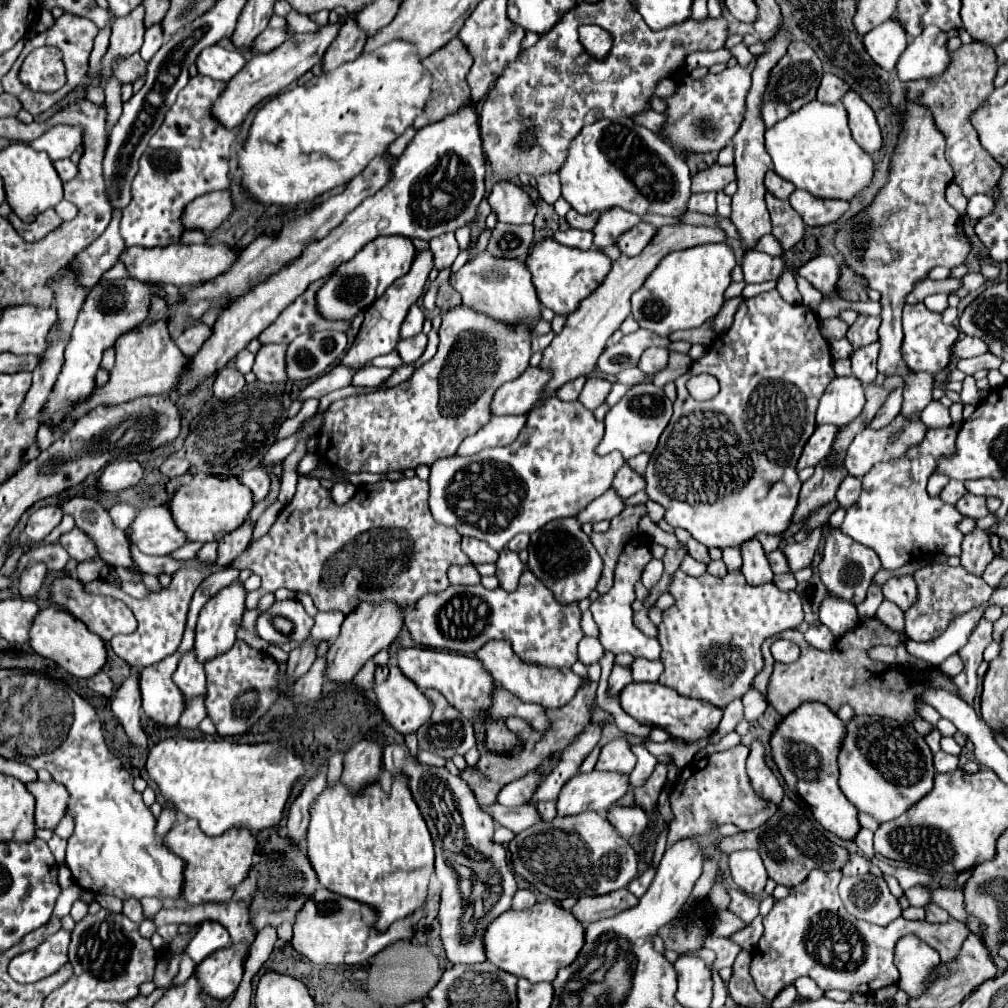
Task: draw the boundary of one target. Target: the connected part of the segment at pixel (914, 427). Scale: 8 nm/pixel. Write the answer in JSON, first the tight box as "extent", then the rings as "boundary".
{"extent":[845,414,927,476],"boundary":[[[899,414],[897,420],[893,420],[893,424],[873,432],[871,428],[865,428],[863,432],[859,432],[855,436],[855,440],[851,442],[851,446],[847,448],[847,454],[845,454],[845,468],[849,472],[849,476],[865,476],[865,472],[869,472],[869,468],[873,468],[873,464],[879,464],[881,460],[893,460],[897,456],[903,456],[911,446],[917,446],[921,444],[921,440],[925,438],[925,432],[927,432],[927,426],[923,424],[921,416],[919,414],[913,414],[913,416],[903,416]]]}

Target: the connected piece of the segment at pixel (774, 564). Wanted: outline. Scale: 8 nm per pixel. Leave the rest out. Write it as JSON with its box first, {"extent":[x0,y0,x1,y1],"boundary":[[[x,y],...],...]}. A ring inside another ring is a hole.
{"extent":[767,550,789,574],"boundary":[[[775,550],[771,554],[767,554],[769,562],[771,562],[771,568],[775,574],[787,574],[789,572],[789,562],[785,560],[785,554],[781,550]]]}

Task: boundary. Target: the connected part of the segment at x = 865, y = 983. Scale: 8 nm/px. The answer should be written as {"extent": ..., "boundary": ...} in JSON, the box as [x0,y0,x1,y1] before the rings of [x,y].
{"extent":[751,872,969,1002],"boundary":[[[811,872],[809,878],[791,888],[791,894],[777,900],[773,910],[763,918],[765,932],[753,950],[751,976],[757,990],[767,1002],[771,1002],[779,990],[795,982],[799,976],[813,978],[823,990],[847,990],[847,992],[877,992],[899,980],[899,972],[893,964],[895,942],[905,934],[917,934],[929,946],[941,954],[941,962],[953,962],[961,944],[969,936],[965,924],[949,920],[945,924],[929,924],[925,920],[911,922],[897,918],[887,926],[873,926],[865,920],[851,916],[839,894],[837,884],[841,872]]]}

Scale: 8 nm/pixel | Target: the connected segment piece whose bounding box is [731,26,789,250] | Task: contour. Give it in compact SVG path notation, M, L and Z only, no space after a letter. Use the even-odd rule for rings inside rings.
M781 26L779 34L773 38L773 42L767 44L767 50L761 58L757 58L755 62L755 72L753 72L753 86L747 94L747 112L745 112L745 120L739 128L739 132L733 136L733 148L735 148L735 170L737 170L737 192L733 196L733 214L731 214L731 222L735 224L739 236L741 236L741 248L743 250L753 250L755 244L765 236L765 234L771 234L771 220L769 220L769 212L765 208L765 186L763 186L763 176L765 172L771 168L771 158L765 150L765 144L763 144L763 134L765 134L765 126L761 122L761 96L763 96L763 90L767 86L767 78L769 78L769 72L771 68L783 58L783 54L787 52L787 46L789 46L789 36L787 36L787 30L785 26Z

